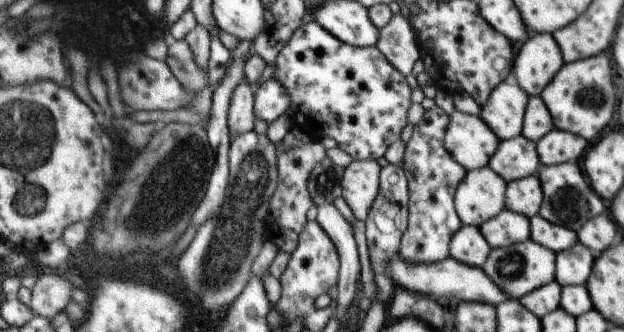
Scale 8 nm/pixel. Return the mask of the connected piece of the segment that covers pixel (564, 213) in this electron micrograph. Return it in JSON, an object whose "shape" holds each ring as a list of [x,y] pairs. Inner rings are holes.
{"shape":[[[575,162],[540,166],[537,175],[541,181],[543,197],[545,197],[537,215],[546,218],[548,222],[576,232],[586,221],[598,216],[605,209],[601,199],[583,181],[583,175]]]}

